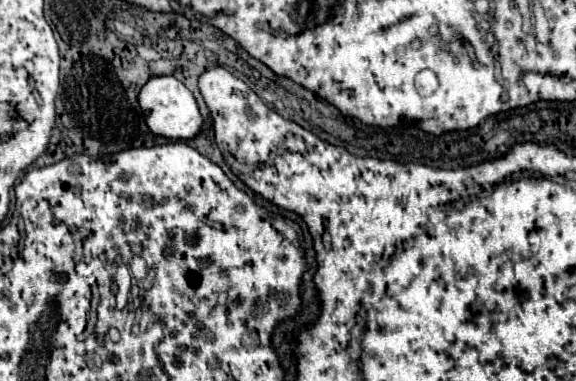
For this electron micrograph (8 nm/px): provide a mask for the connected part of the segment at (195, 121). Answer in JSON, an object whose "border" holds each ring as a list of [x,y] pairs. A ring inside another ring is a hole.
{"border":[[[170,75],[150,77],[148,83],[138,93],[138,103],[148,115],[144,119],[154,135],[168,137],[168,139],[192,139],[202,127],[202,117],[194,95],[176,77],[170,77]]]}

